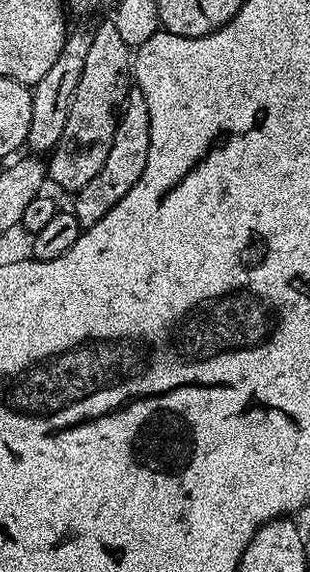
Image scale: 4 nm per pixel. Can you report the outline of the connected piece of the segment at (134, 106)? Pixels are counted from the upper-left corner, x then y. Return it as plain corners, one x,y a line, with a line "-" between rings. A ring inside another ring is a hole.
137,87
131,88
126,94
126,104
118,114
116,135
112,139
112,151
108,151
108,159
104,159
104,167
92,183
73,194
72,211
82,226
95,225
132,191
136,179
144,175
144,167
148,163
148,143
150,142
150,120
148,119
148,103

